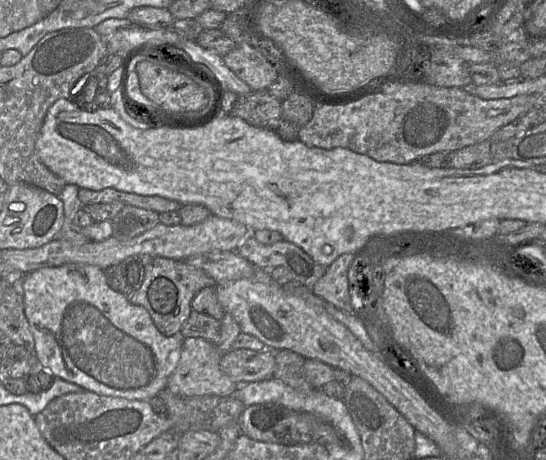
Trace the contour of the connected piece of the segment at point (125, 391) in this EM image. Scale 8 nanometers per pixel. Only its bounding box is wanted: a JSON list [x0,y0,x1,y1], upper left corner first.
[22,264,184,401]

